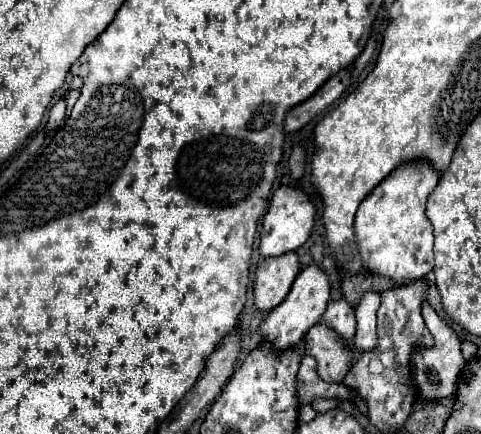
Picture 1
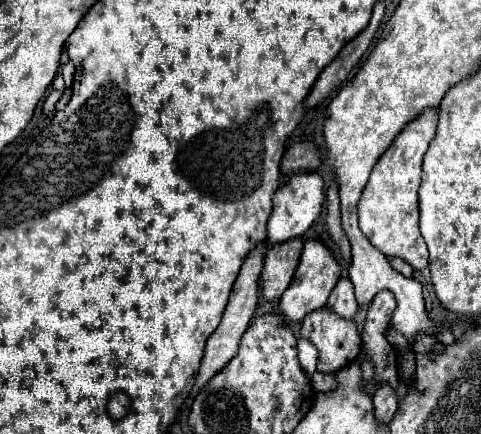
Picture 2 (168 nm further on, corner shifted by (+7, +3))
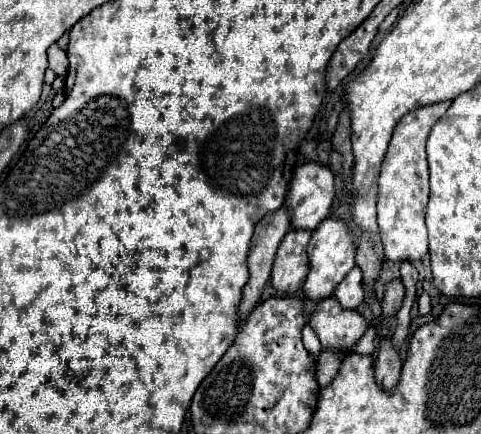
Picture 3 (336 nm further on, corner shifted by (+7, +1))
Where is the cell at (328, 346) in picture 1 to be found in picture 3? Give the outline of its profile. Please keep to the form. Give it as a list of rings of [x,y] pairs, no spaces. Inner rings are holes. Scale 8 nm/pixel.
[[[335,296],[317,302],[309,326],[317,332],[323,348],[339,348],[349,354],[355,342],[369,328],[367,320],[357,310],[347,310]]]

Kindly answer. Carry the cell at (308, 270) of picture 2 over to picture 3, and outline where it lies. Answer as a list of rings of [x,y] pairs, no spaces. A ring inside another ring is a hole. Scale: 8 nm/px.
[[[329,216],[321,222],[321,226],[317,226],[313,230],[307,254],[309,254],[309,260],[311,260],[311,270],[309,270],[307,282],[303,286],[303,292],[311,300],[323,300],[323,298],[329,298],[335,292],[337,284],[355,266],[355,238],[353,238],[349,226],[341,218]]]

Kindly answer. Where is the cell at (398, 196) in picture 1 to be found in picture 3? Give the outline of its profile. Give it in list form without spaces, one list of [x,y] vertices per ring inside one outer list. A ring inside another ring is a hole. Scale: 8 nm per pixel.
[[[451,100],[421,106],[401,118],[401,122],[393,130],[393,138],[381,164],[379,176],[379,194],[377,194],[377,224],[385,250],[385,258],[389,262],[401,260],[421,260],[429,252],[429,238],[425,226],[425,208],[429,198],[429,168],[427,168],[427,152],[425,142],[433,124],[447,112]]]

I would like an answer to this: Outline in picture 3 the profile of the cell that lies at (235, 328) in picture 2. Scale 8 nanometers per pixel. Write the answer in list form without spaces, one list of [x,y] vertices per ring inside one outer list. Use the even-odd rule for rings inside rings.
[[[281,206],[281,210],[265,214],[261,218],[261,222],[257,224],[253,242],[251,242],[251,252],[249,252],[251,278],[249,278],[247,286],[243,288],[243,300],[241,300],[241,308],[239,308],[241,320],[259,302],[261,290],[263,290],[265,282],[269,280],[277,248],[289,230],[291,230],[291,216],[289,216],[287,206]]]

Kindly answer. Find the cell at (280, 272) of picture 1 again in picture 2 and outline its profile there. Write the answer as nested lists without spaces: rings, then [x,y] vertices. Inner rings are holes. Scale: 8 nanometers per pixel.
[[[301,238],[283,244],[273,244],[271,248],[267,248],[261,270],[261,294],[265,300],[277,300],[291,284],[293,272],[299,264],[301,250]]]

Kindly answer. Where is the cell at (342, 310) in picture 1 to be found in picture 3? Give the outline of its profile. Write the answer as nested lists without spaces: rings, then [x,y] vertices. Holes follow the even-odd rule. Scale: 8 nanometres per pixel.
[[[355,266],[355,268],[345,276],[345,280],[337,286],[335,296],[339,298],[341,306],[345,306],[345,308],[349,308],[349,310],[355,310],[355,308],[363,302],[365,292],[363,292],[361,268],[359,268],[359,266]]]

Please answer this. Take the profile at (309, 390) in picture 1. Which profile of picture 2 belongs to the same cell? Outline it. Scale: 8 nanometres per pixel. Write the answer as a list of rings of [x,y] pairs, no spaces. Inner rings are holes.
[[[299,340],[297,348],[299,348],[301,368],[305,370],[307,378],[311,378],[315,372],[315,366],[317,366],[317,350],[313,348],[313,344],[309,344],[309,340]]]

